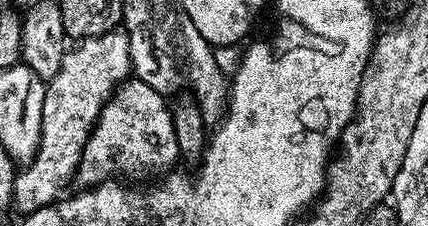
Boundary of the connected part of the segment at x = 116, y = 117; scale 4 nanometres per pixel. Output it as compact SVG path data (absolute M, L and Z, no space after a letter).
M128 79L111 94L104 105L99 124L85 143L74 180L80 181L80 186L90 187L108 179L147 177L158 169L170 170L174 166L171 164L179 160L177 131L173 131L168 98L150 89L143 81Z

